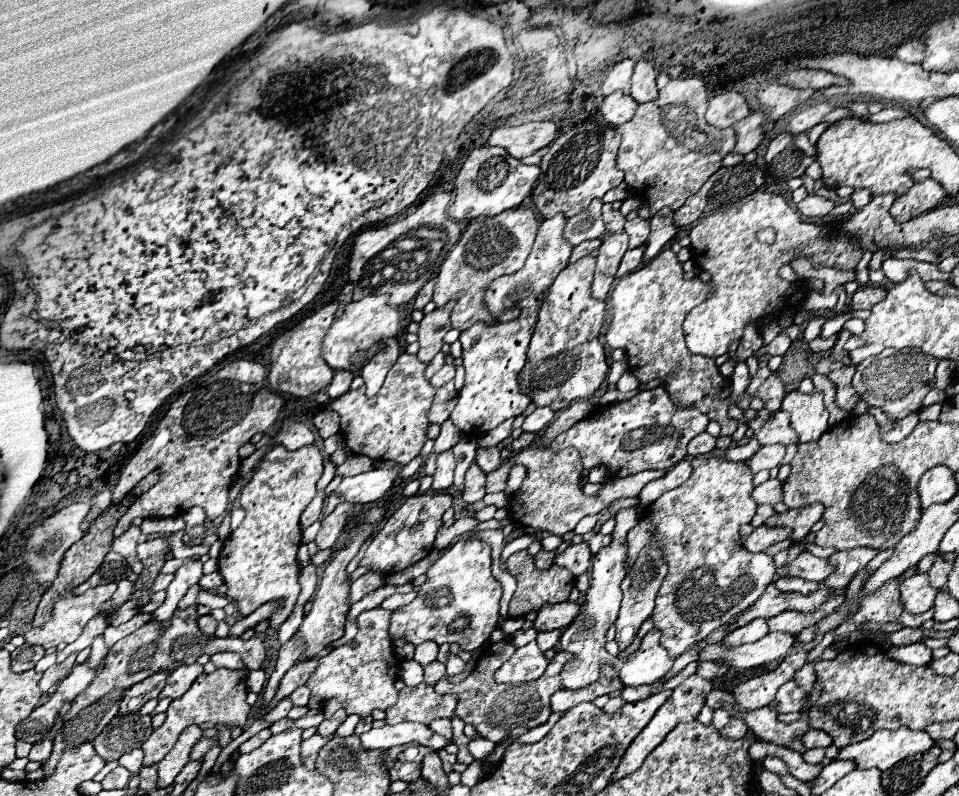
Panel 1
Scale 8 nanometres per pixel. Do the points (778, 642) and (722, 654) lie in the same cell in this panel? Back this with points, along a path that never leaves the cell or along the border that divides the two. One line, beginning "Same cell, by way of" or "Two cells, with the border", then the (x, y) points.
Same cell, by way of (750, 659)

